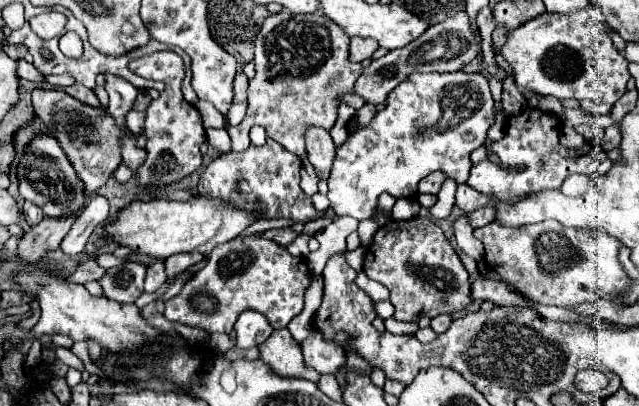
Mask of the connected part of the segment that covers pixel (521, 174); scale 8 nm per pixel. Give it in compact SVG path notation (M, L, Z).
M524 108L522 114L510 116L506 122L506 136L500 142L494 142L490 150L500 158L500 164L494 164L490 160L482 160L478 164L472 164L470 176L466 184L474 188L480 194L492 196L494 202L488 202L484 208L474 210L470 214L470 224L474 228L488 224L496 218L496 206L500 202L516 204L518 200L542 192L542 190L554 190L560 188L562 182L570 174L586 174L588 178L598 178L610 172L612 160L602 148L590 148L588 150L570 150L564 148L558 142L560 132L560 120L552 112L542 112L538 108Z

